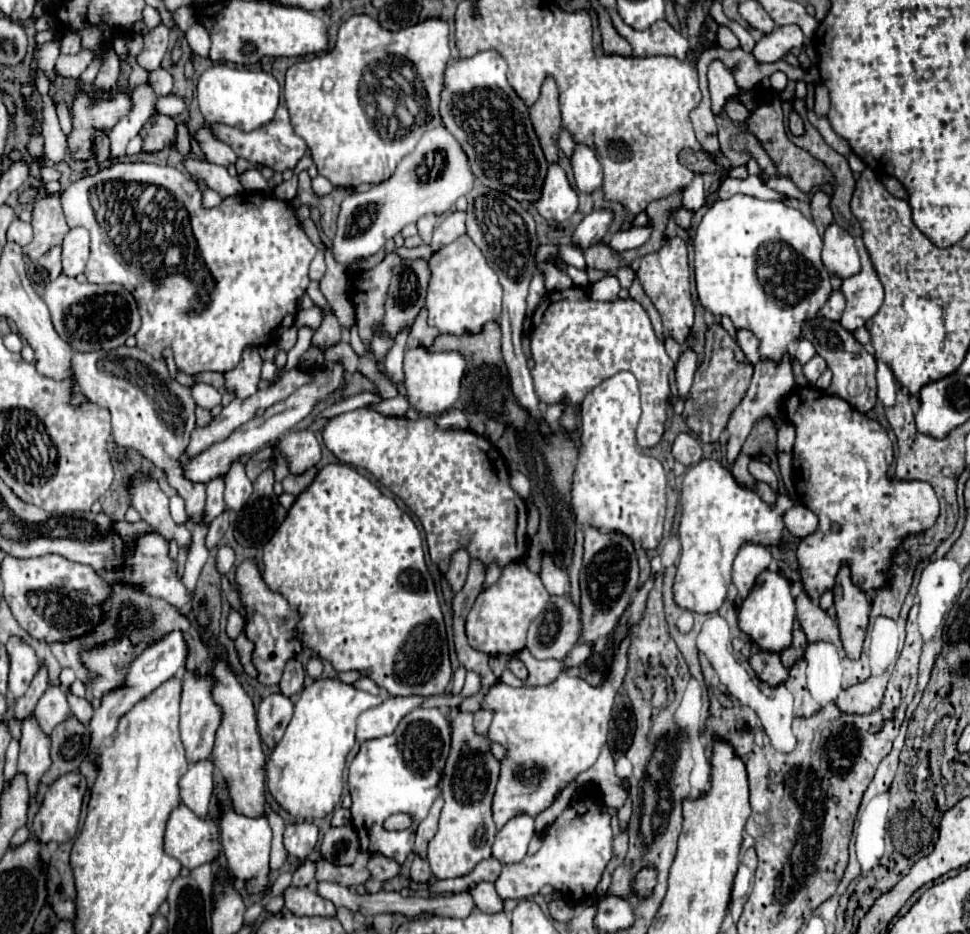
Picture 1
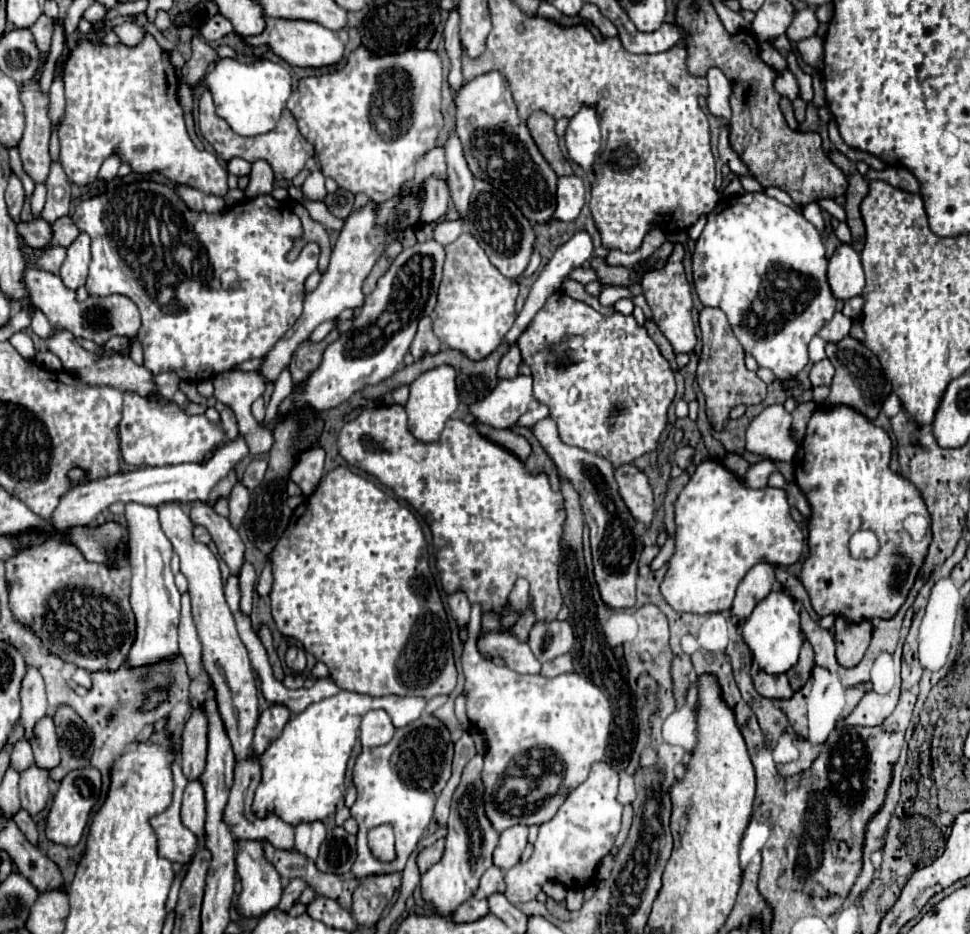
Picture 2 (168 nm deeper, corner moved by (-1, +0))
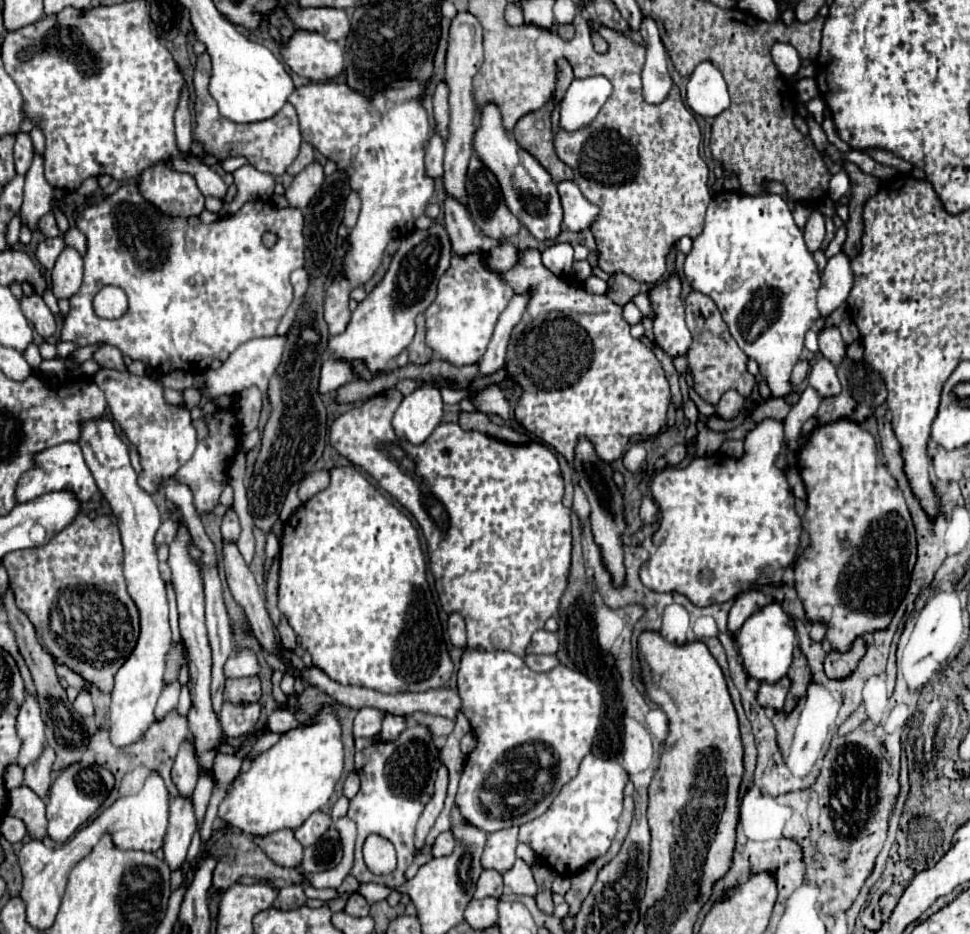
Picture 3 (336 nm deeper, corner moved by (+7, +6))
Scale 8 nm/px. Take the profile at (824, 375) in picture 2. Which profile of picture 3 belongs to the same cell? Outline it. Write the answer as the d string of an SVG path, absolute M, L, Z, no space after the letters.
M818 359L810 373L808 373L810 385L818 391L820 397L830 397L840 393L840 383L836 377L836 367L828 359Z

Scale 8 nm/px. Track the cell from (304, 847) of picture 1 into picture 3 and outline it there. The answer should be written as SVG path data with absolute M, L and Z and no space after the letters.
M316 811L316 813L312 813L298 829L294 829L294 837L296 837L304 847L310 847L310 845L314 845L314 843L322 837L322 833L330 827L330 821L332 821L330 815Z

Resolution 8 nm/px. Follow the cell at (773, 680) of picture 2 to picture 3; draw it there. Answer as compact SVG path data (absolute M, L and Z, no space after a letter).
M782 677L778 683L762 681L760 689L758 689L758 703L762 707L772 707L772 709L780 711L784 707L784 699L786 699L788 687L790 687L790 679L788 677Z

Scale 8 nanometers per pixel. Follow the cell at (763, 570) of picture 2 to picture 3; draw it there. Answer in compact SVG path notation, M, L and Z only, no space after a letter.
M748 589L744 593L740 593L734 599L734 605L730 609L730 617L728 617L728 627L732 633L738 631L738 627L742 627L742 623L754 613L758 611L758 607L762 607L762 603L768 603L768 599L764 597L764 593L760 593L758 589Z

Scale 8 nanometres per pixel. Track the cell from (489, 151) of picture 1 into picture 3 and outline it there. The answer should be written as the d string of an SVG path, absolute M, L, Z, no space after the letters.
M494 103L482 105L478 119L480 125L474 133L474 153L496 175L508 209L520 219L524 227L528 227L528 231L536 239L558 237L562 223L562 205L556 191L556 183L552 181L550 173L526 149L522 149L518 141L504 129L498 105Z

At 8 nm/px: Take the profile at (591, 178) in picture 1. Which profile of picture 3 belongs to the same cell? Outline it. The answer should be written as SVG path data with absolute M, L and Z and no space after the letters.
M606 77L574 79L560 103L560 127L574 133L590 125L610 93L612 85Z

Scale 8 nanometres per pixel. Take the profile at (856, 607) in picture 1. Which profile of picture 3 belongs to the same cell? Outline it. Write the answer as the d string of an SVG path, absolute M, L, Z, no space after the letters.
M856 637L850 651L846 653L840 653L840 651L830 651L826 655L826 661L824 661L824 671L828 677L832 679L844 679L852 673L852 669L858 665L858 661L862 659L862 655L866 653L866 643L862 637Z

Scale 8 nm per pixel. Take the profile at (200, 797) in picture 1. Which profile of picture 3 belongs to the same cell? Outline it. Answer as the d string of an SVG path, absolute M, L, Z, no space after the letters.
M174 797L170 803L170 823L164 843L164 859L172 869L178 869L184 859L188 845L192 841L192 835L196 831L196 817L194 817L194 805L190 797Z

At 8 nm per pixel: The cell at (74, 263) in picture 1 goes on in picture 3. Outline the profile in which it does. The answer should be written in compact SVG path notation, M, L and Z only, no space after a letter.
M64 247L52 269L52 293L56 295L56 299L70 299L82 285L82 273L82 255L74 247Z

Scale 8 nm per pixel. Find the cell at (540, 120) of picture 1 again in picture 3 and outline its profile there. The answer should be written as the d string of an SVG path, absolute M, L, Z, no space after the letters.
M528 113L516 123L516 127L512 131L516 141L528 153L532 153L538 159L538 163L542 163L542 167L546 167L546 171L552 175L554 183L560 183L564 179L572 179L572 169L566 163L562 163L558 159L558 155L556 155L554 135L552 135L552 131L548 127L550 117L548 115L544 117L544 123L546 123L544 129L536 127L538 117L540 117L540 113Z

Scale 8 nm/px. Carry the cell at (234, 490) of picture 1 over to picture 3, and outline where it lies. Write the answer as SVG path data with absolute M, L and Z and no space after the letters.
M228 507L226 515L222 517L222 537L226 541L236 541L240 535L240 523L238 523L238 515L234 511L234 507Z

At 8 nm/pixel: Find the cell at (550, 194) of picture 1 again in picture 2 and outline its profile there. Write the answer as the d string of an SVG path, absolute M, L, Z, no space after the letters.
M570 175L570 177L560 177L558 179L558 207L556 207L556 213L554 217L560 219L560 221L574 221L582 207L584 207L584 183L580 177L576 175Z

